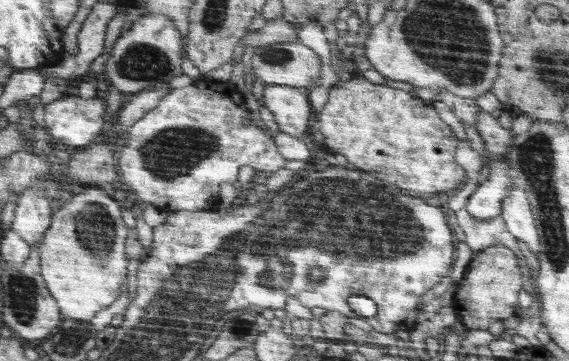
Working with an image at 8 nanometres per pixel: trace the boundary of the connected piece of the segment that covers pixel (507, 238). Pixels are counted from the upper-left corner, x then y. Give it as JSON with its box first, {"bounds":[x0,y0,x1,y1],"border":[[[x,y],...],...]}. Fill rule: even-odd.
{"bounds":[455,208,534,281],"border":[[[464,208],[455,214],[460,229],[466,235],[464,242],[471,249],[472,257],[492,245],[502,244],[502,246],[512,249],[518,255],[518,266],[520,266],[522,272],[522,280],[527,281],[534,278],[525,256],[518,247],[518,239],[506,229],[506,223],[501,215],[492,217],[492,219],[479,220],[472,217]]]}

